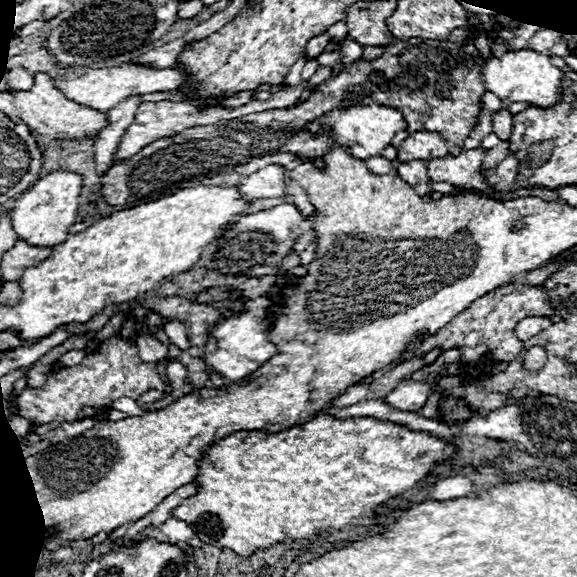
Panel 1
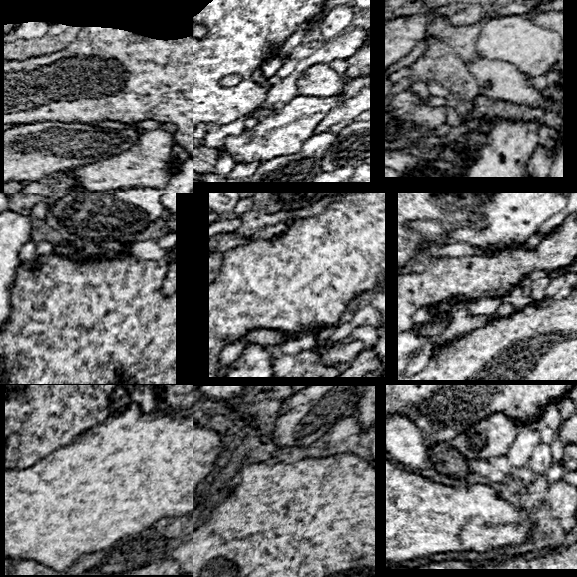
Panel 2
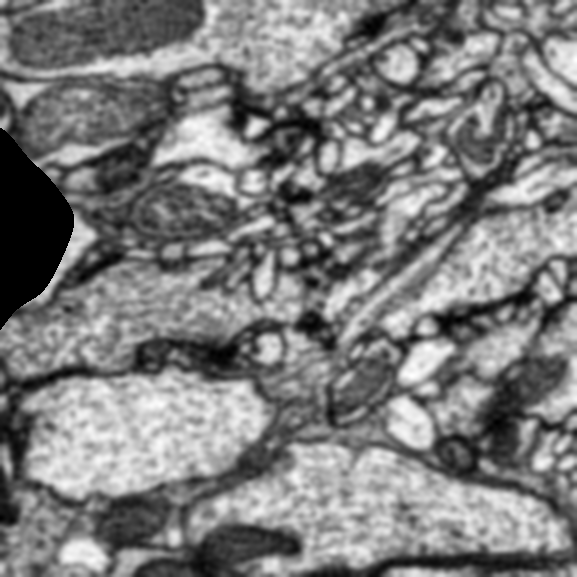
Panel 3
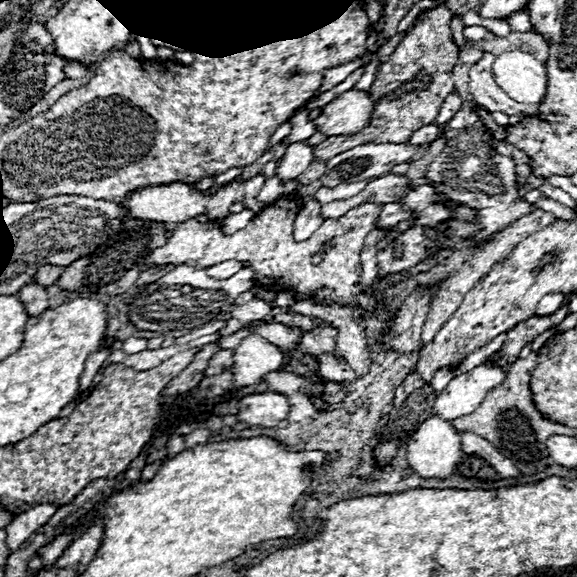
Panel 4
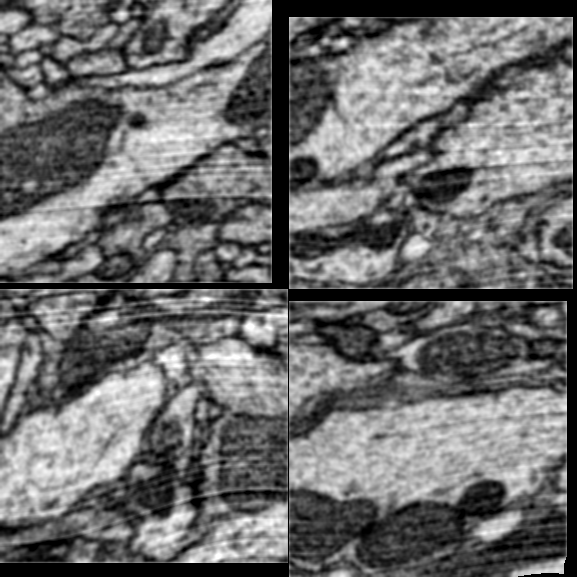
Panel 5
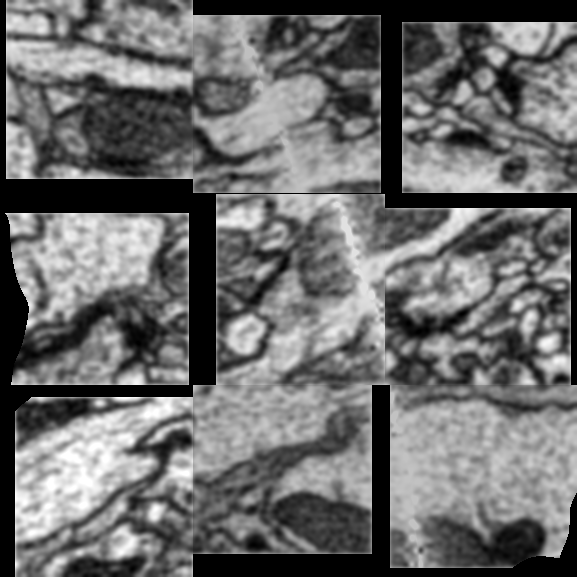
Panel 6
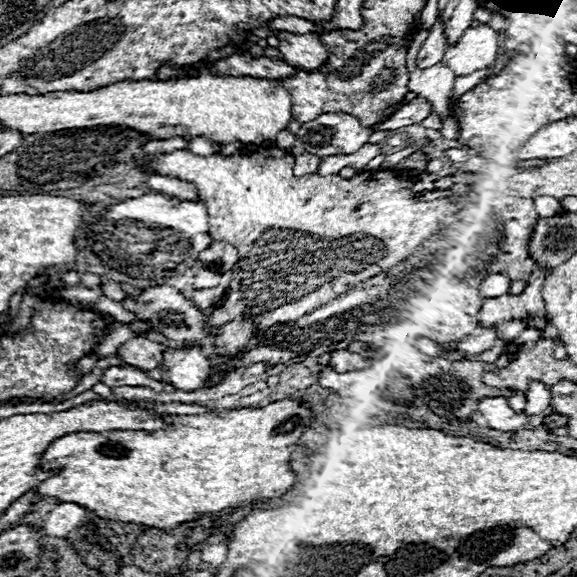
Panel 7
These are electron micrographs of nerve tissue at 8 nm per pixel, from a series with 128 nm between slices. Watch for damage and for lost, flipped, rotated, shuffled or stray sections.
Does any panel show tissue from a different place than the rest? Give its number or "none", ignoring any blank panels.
none

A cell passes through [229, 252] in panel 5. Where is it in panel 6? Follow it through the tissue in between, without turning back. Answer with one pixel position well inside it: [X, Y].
[518, 304]

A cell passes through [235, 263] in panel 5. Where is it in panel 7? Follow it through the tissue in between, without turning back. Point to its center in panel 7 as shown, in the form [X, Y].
[538, 400]

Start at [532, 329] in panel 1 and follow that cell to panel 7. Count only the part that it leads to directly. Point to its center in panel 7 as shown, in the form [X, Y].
[495, 286]

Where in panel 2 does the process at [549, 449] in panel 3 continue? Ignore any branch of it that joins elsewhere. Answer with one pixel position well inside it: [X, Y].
[520, 453]

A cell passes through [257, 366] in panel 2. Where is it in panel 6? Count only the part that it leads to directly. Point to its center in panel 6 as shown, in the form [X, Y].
[242, 333]

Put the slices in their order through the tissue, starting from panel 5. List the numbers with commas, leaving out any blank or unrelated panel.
5, 1, 6, 7, 4, 3, 2

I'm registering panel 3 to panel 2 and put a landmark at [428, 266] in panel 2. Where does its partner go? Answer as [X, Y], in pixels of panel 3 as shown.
[445, 267]

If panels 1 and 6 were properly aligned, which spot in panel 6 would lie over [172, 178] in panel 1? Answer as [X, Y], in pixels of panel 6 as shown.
[133, 141]

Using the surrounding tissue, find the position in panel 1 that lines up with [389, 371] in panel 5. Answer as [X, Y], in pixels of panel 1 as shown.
[489, 441]

